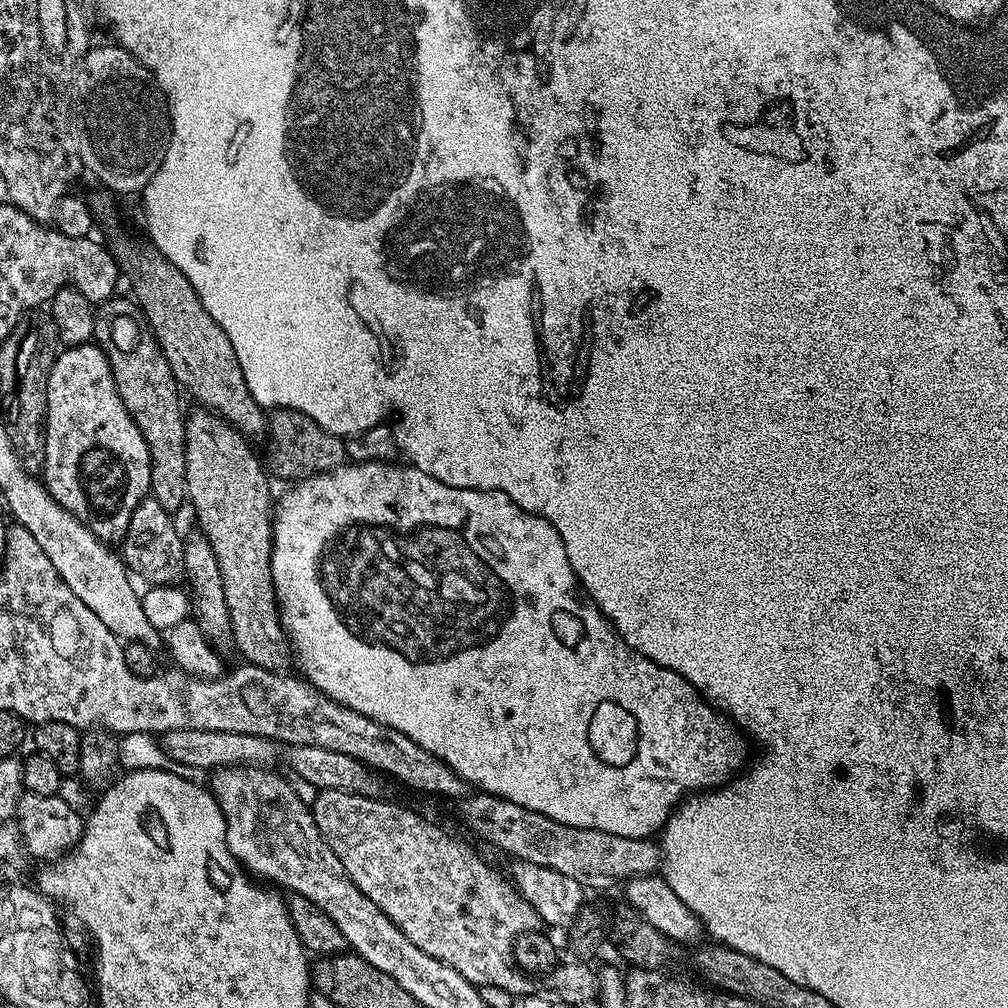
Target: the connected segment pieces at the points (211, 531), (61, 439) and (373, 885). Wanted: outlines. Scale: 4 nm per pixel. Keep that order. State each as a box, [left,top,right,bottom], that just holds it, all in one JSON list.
[[186,410,291,673],[44,342,152,509],[310,790,542,990]]

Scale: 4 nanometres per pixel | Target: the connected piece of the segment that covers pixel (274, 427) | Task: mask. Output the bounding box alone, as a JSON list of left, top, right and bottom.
[266,410,345,482]

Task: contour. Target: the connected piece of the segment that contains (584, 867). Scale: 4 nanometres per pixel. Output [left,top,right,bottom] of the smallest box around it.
[548,824,661,890]

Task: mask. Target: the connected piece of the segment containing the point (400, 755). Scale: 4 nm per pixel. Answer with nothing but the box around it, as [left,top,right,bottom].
[316,704,418,785]

